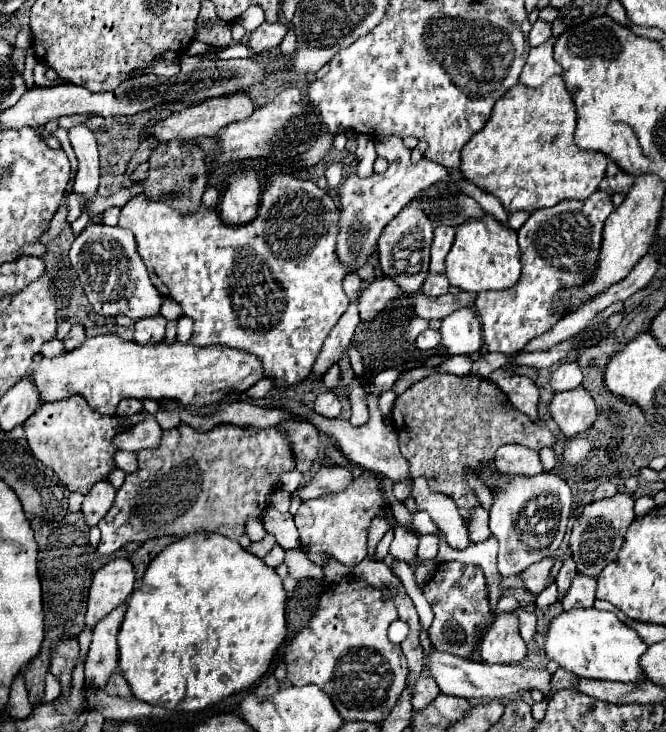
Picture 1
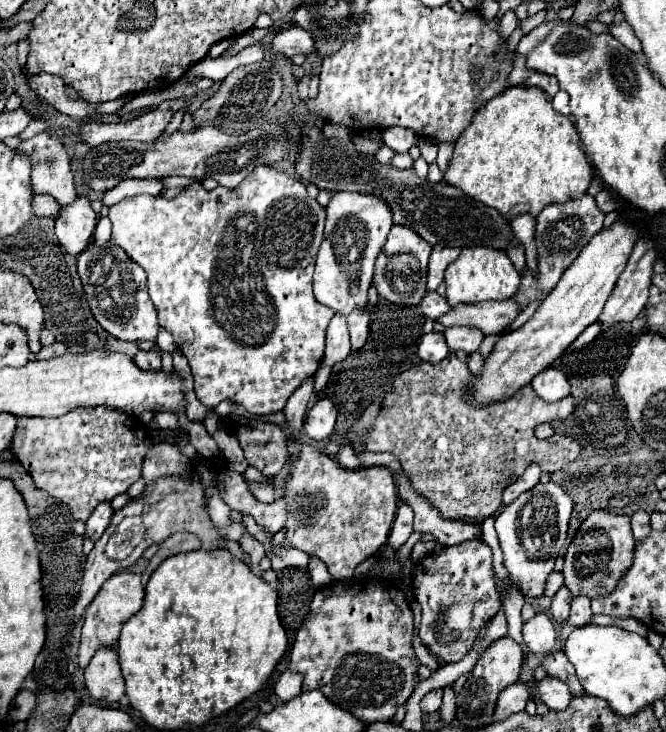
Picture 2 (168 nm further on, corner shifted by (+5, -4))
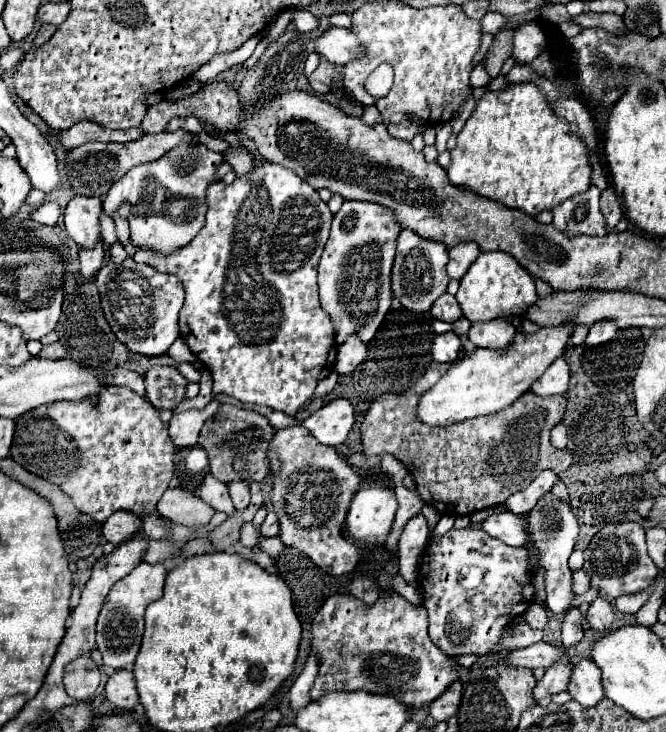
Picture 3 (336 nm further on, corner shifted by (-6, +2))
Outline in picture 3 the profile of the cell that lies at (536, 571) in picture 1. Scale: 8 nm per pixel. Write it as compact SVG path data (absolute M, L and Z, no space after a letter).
M583 569L573 571L573 585L571 585L571 589L573 589L577 595L581 595L581 593L587 591L587 587L589 587L589 577L585 575L585 571L583 571Z

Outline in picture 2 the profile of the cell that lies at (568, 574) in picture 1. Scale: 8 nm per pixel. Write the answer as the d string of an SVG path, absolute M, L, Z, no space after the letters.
M562 587L556 593L556 597L552 599L552 607L550 607L552 619L556 619L558 623L566 623L568 615L570 615L570 603L572 603L572 595L568 593L566 587Z

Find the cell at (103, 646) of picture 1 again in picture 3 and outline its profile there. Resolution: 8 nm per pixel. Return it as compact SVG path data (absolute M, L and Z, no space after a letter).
M129 669L111 673L111 675L109 675L109 681L107 681L107 685L105 685L105 695L107 695L107 699L109 699L117 709L133 709L135 703L139 701L133 673L131 673Z

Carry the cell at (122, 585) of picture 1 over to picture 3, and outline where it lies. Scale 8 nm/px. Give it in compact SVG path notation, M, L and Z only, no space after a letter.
M141 563L129 575L125 575L111 587L107 601L97 619L97 647L103 655L103 665L107 669L115 671L115 669L125 669L133 665L141 645L141 637L143 637L145 607L163 595L165 575L167 571L163 565Z

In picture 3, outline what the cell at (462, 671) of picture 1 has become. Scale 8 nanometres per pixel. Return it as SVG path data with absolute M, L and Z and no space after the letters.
M581 659L573 665L571 683L567 685L567 693L571 699L581 703L583 707L593 707L603 699L601 687L601 671L595 667L591 659Z

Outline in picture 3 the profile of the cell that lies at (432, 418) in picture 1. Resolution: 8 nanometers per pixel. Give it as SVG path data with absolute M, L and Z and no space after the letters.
M431 363L415 385L403 393L385 393L377 397L363 423L361 443L365 455L395 455L415 477L421 499L441 515L467 515L487 507L503 505L509 495L527 487L543 469L565 471L573 463L573 453L557 449L549 441L549 431L565 413L567 397L539 397L533 391L523 393L507 409L465 419L447 427L431 427L415 419L419 395L429 391L453 363Z

